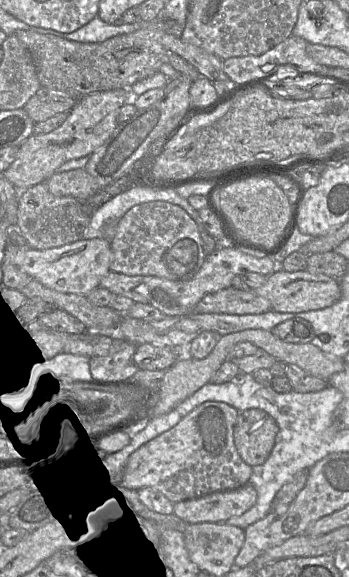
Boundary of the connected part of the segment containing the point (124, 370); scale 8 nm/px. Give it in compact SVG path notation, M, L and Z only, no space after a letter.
M113 340L110 352L105 356L90 357L89 368L92 379L99 382L118 382L131 378L139 369L132 362L136 345L123 340Z

